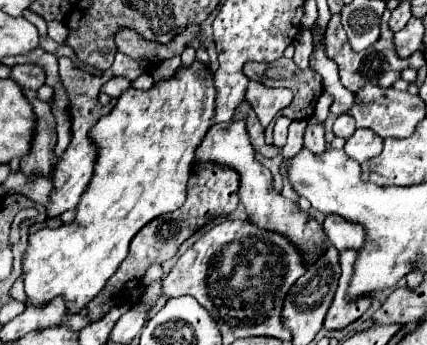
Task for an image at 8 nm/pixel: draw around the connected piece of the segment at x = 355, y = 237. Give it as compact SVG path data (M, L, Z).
M330 214L326 216L324 220L324 232L328 236L328 240L338 248L338 250L348 250L348 248L354 248L354 250L360 250L360 246L364 244L366 240L366 234L364 234L364 226L356 224L356 222L348 222L346 218L340 218L336 214Z

